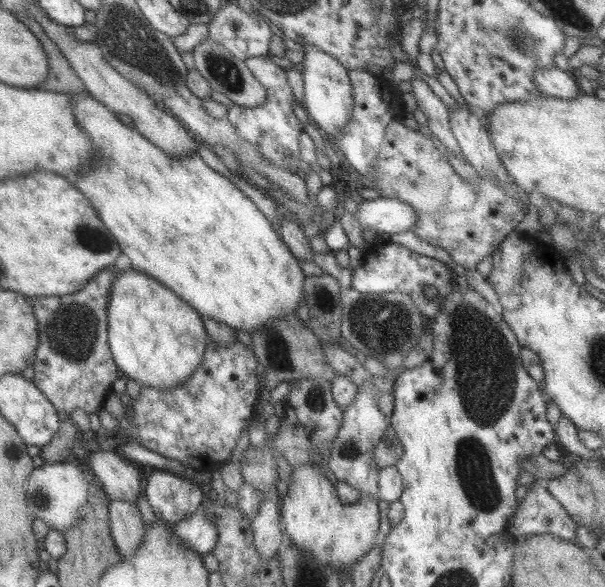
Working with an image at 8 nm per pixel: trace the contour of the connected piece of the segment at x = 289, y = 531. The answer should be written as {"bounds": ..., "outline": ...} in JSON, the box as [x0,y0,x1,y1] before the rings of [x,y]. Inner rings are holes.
{"bounds":[279,464,379,571],"outline":[[[301,464],[293,468],[290,476],[290,483],[281,503],[279,518],[283,539],[279,549],[285,549],[292,543],[299,549],[305,549],[321,565],[328,565],[336,571],[353,567],[358,559],[361,559],[374,545],[379,536],[379,514],[377,510],[378,498],[373,496],[361,496],[355,504],[342,506],[336,497],[334,485],[322,476],[316,465]]]}

